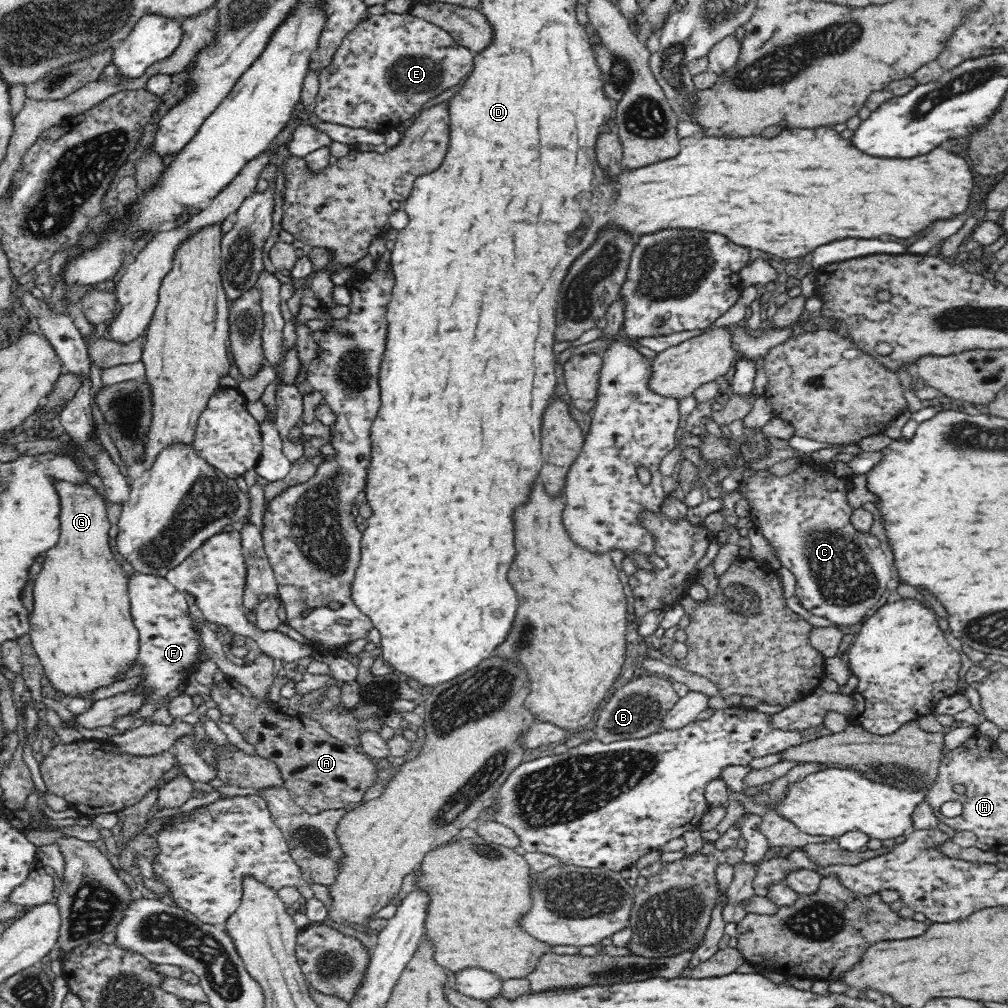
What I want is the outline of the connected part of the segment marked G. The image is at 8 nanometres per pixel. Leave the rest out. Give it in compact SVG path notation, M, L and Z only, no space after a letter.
M52 478L52 484L55 485L58 499L60 499L60 536L58 536L56 546L54 548L48 548L46 554L44 554L42 568L40 568L40 572L33 579L33 610L28 614L28 634L30 635L32 646L41 660L41 664L44 666L45 676L50 679L55 690L64 693L66 697L80 697L85 699L90 698L90 694L96 688L113 684L116 676L124 674L128 668L133 666L134 660L138 656L140 641L138 631L132 622L132 615L130 615L130 599L128 598L128 589L126 586L127 575L114 557L108 543L110 522L106 513L108 505L105 502L106 500L104 500L104 494L98 492L98 489L90 485L86 480L82 480L82 482L66 482L65 480Z

